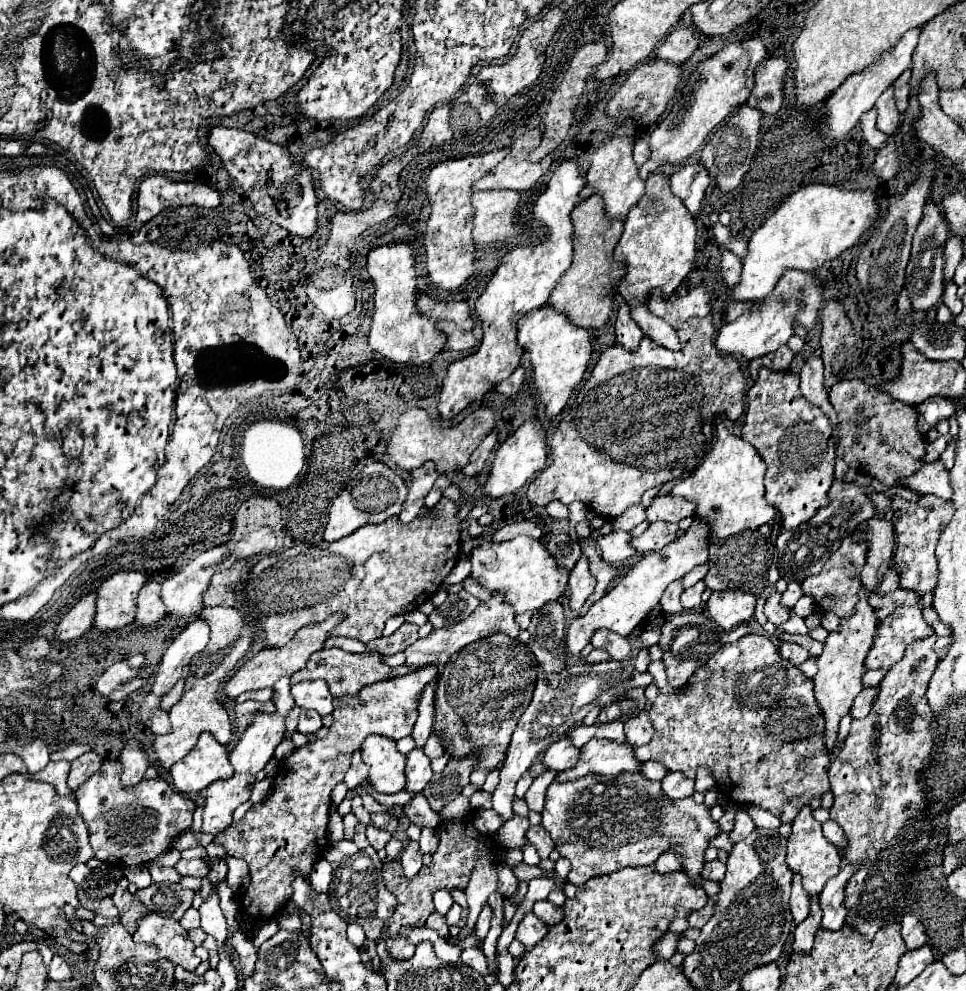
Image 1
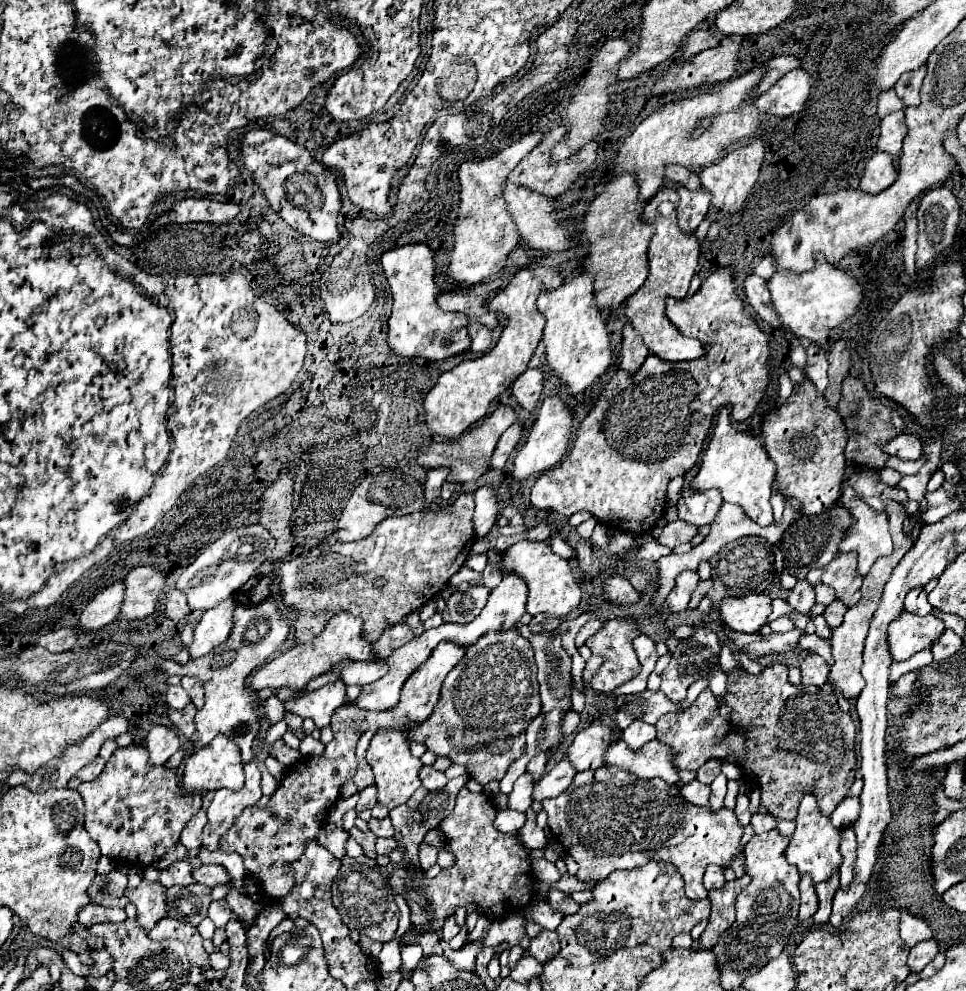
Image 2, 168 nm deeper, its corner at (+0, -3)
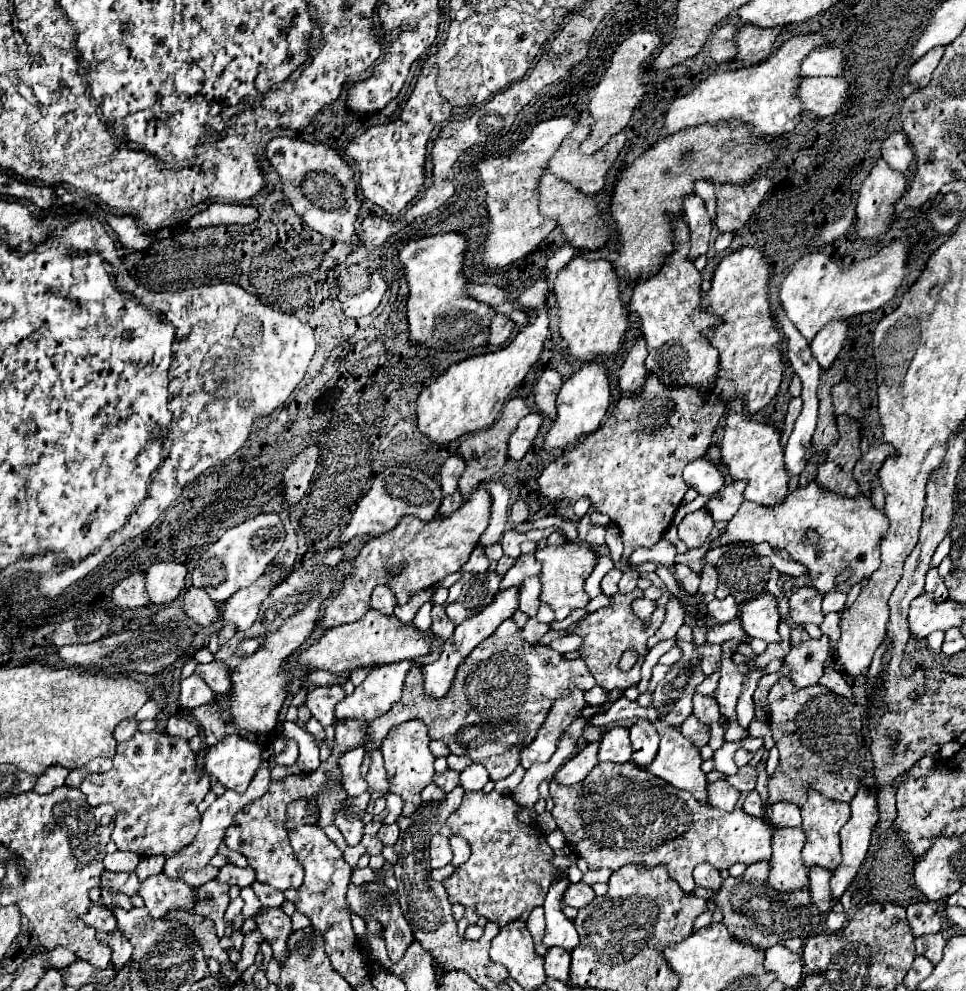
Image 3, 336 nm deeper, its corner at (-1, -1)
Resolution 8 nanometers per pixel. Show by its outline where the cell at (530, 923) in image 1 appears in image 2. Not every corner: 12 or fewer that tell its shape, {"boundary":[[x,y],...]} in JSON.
{"boundary":[[541,929],[529,941],[529,953],[539,963],[559,951],[555,931]]}

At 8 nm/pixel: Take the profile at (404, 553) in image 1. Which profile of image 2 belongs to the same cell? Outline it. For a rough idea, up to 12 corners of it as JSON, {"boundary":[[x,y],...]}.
{"boundary":[[471,493],[279,561],[295,641],[365,641],[421,609],[475,541]]}

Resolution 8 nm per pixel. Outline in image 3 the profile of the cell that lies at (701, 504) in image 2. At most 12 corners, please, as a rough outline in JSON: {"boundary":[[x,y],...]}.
{"boundary":[[732,481],[706,505],[714,521],[730,521],[746,483]]}

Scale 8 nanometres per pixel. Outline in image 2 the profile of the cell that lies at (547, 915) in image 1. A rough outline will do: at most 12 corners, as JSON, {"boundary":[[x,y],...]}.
{"boundary":[[551,889],[547,899],[555,913],[571,915],[579,905],[557,889]]}

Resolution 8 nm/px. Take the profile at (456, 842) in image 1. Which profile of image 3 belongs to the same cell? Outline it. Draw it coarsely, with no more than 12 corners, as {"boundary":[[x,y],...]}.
{"boundary":[[466,793],[446,825],[472,855],[450,903],[506,927],[566,877],[502,793]]}

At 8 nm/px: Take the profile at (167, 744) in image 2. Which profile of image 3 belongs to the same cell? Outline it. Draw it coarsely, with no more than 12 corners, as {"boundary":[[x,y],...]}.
{"boundary":[[170,717],[166,733],[190,739],[198,725],[182,717]]}

